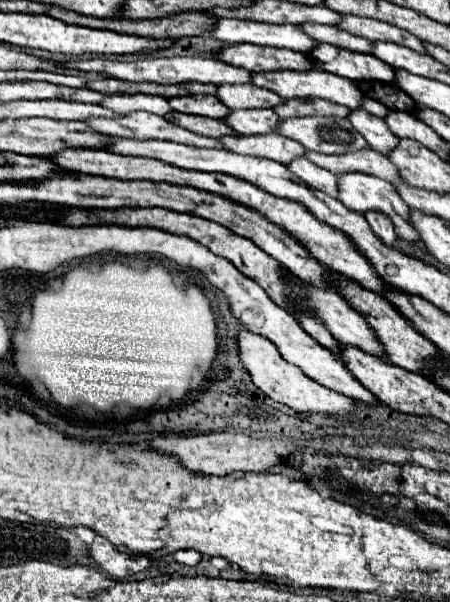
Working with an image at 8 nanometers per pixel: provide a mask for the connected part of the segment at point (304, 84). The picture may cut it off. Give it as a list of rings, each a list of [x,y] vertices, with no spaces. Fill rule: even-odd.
[[[320,69],[256,73],[252,75],[250,83],[264,89],[272,89],[284,99],[320,97],[332,103],[346,105],[348,109],[358,109],[362,101],[362,93],[352,81],[338,75],[330,75],[328,71]]]

